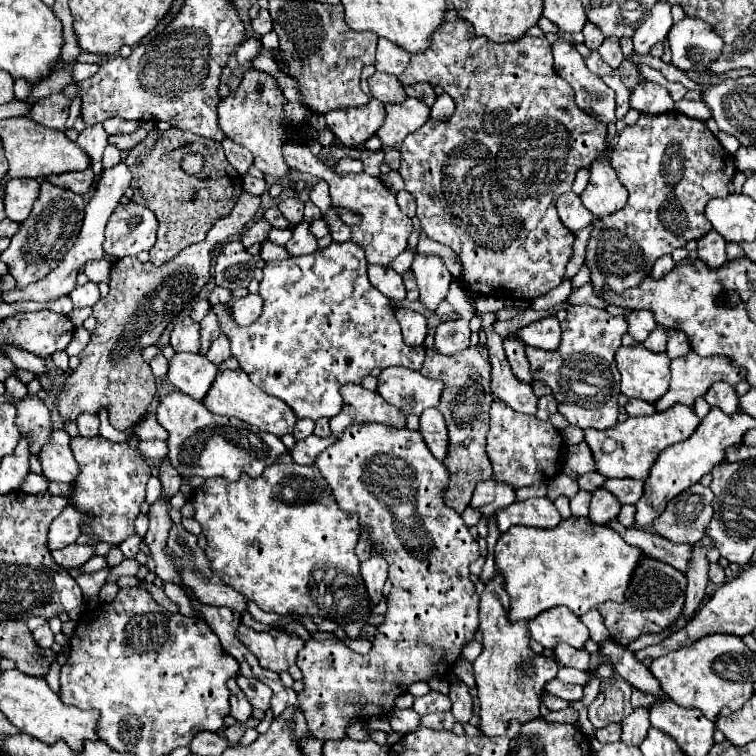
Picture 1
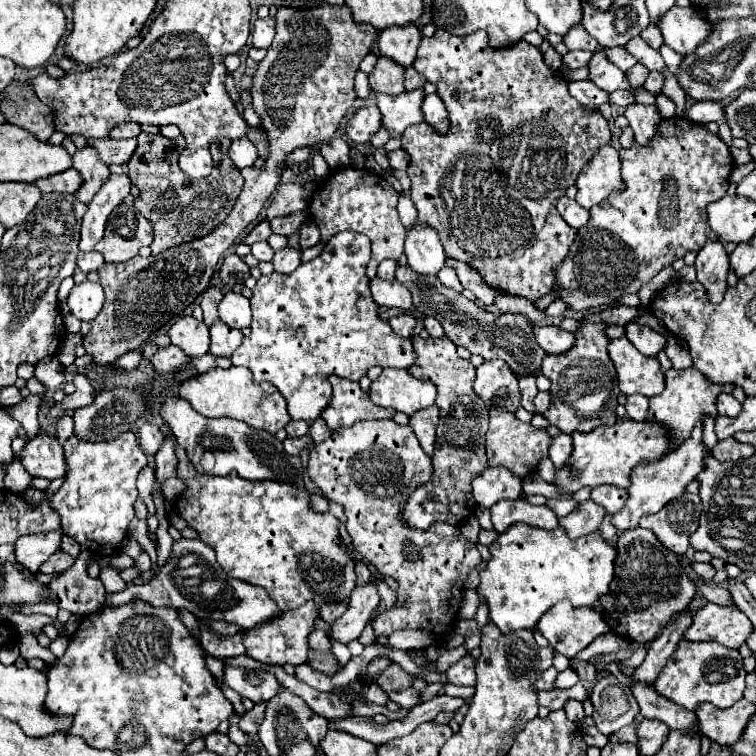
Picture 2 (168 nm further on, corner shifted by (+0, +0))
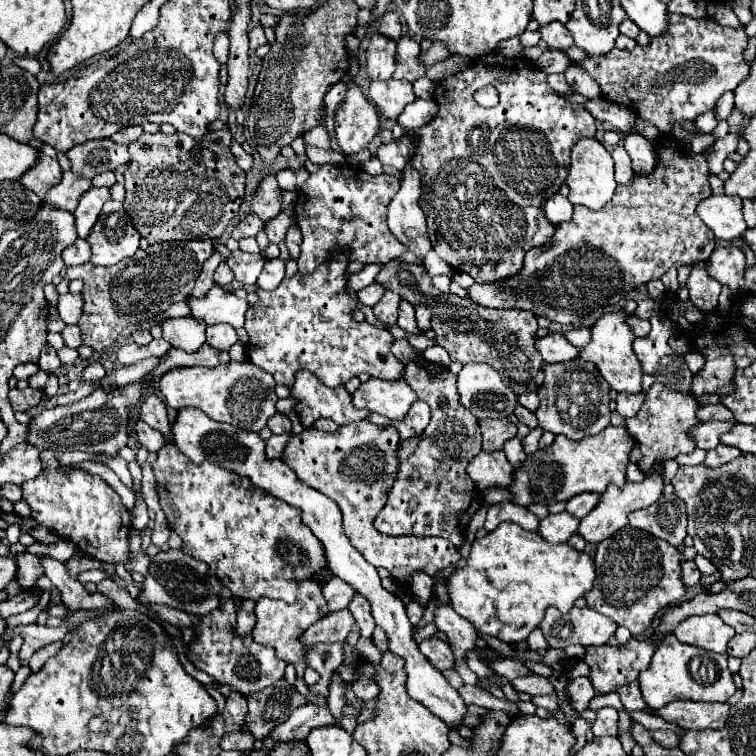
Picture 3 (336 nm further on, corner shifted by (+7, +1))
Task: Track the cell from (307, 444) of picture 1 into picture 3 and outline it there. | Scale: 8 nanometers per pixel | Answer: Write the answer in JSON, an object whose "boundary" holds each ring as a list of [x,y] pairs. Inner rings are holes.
{"boundary":[[[285,433],[285,435],[271,435],[269,439],[267,439],[267,455],[269,455],[269,459],[275,459],[275,457],[283,457],[283,451],[285,451],[285,445],[287,445],[287,441],[289,441],[289,433]]]}

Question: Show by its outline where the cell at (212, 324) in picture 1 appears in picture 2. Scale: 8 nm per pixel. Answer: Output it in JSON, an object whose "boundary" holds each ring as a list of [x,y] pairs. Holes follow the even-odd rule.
{"boundary":[[[210,286],[210,288],[202,294],[200,306],[202,306],[202,310],[204,310],[204,322],[206,322],[208,326],[218,320],[218,316],[216,316],[216,306],[218,306],[218,302],[220,302],[222,296],[224,296],[222,290],[216,288],[216,286]]]}

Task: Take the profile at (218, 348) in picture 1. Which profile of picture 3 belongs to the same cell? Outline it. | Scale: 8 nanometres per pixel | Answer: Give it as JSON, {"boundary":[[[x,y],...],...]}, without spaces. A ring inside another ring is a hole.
{"boundary":[[[209,325],[207,327],[207,343],[217,351],[229,351],[239,341],[237,333],[229,325]]]}

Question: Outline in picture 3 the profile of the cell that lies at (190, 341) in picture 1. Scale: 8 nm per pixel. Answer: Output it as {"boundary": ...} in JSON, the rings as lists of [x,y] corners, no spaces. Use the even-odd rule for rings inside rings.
{"boundary":[[[179,317],[163,321],[163,339],[177,349],[195,353],[205,343],[205,323],[195,317]]]}

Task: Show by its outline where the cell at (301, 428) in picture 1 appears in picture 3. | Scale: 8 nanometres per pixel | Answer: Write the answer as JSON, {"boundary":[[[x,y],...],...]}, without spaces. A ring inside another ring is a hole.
{"boundary":[[[275,413],[275,415],[269,419],[267,427],[269,427],[275,435],[279,435],[279,433],[291,433],[291,421],[289,421],[289,417],[283,415],[283,413]]]}

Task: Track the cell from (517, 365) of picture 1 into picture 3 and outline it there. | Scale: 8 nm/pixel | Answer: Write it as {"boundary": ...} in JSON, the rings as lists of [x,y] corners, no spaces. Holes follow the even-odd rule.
{"boundary":[[[517,405],[515,407],[515,415],[517,415],[517,419],[519,419],[519,423],[523,423],[523,425],[527,425],[527,427],[537,427],[537,419],[535,419],[535,413],[529,413],[523,405]]]}

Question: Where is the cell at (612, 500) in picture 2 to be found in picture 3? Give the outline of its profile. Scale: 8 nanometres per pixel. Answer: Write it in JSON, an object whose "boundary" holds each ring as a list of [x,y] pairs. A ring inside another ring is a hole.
{"boundary":[[[583,493],[583,495],[575,495],[573,499],[567,501],[567,511],[577,515],[579,519],[583,519],[585,515],[589,515],[589,511],[593,511],[593,507],[597,507],[601,495],[597,493]]]}

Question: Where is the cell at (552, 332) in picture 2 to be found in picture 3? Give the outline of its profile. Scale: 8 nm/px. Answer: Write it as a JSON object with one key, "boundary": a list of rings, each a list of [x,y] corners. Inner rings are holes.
{"boundary":[[[549,333],[537,339],[535,347],[545,363],[561,363],[579,355],[579,349],[575,349],[575,345],[571,345],[563,333]]]}

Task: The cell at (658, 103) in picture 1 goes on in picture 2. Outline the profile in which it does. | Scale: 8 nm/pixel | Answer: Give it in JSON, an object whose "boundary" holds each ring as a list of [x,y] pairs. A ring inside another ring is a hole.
{"boundary":[[[630,104],[624,114],[630,122],[630,128],[634,130],[634,142],[644,146],[648,140],[652,140],[656,126],[660,122],[660,116],[654,106],[642,106],[642,104]]]}

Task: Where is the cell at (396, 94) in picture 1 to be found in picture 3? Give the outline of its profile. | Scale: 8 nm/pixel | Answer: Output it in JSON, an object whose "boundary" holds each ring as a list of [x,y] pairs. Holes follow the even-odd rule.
{"boundary":[[[373,33],[369,47],[367,47],[367,75],[371,81],[385,81],[391,79],[395,71],[395,43],[389,43],[383,35]]]}

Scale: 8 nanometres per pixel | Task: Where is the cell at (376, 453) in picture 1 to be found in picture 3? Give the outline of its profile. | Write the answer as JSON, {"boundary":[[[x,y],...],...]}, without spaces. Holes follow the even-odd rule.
{"boundary":[[[369,421],[345,423],[335,433],[305,429],[301,435],[291,435],[283,461],[295,471],[295,475],[309,487],[321,491],[329,499],[337,501],[343,513],[343,533],[351,545],[375,567],[383,567],[391,573],[397,585],[409,589],[413,575],[423,571],[435,577],[439,571],[455,567],[461,559],[455,545],[438,536],[415,535],[390,536],[375,529],[375,517],[385,507],[387,495],[397,479],[399,471],[399,431],[393,425],[379,427]]]}

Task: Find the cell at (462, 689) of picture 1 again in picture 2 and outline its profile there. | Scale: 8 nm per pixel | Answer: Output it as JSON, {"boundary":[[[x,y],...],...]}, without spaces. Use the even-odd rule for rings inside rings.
{"boundary":[[[466,652],[458,662],[454,662],[448,668],[448,680],[456,686],[474,686],[476,684],[476,672],[474,672],[476,660]]]}

